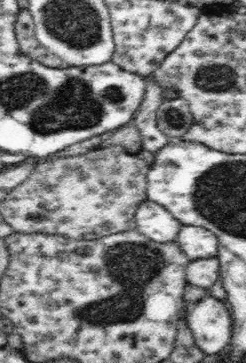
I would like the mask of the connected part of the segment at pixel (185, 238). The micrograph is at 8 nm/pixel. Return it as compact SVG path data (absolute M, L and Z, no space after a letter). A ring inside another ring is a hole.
M181 225L176 239L189 262L220 257L218 237L204 227Z

